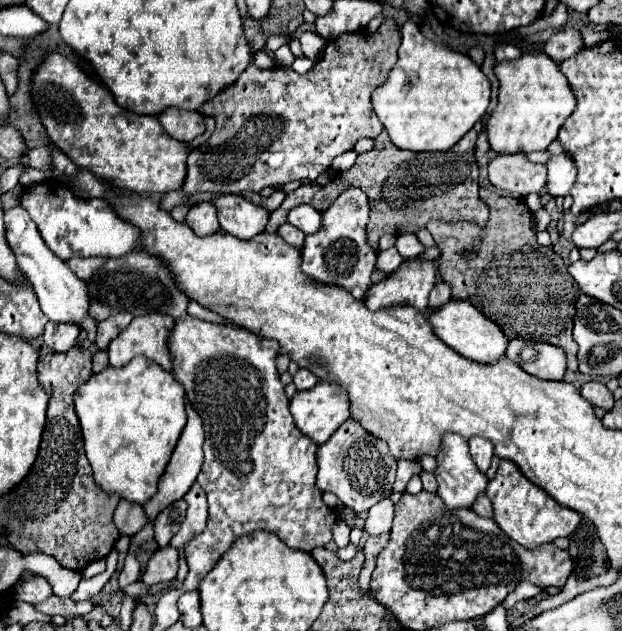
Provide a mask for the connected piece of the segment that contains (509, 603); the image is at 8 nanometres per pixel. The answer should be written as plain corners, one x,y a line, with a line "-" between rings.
520,584
518,586
518,590
514,590
514,592
510,592
510,596
506,596
506,600
502,602
502,606
506,608
506,610
510,610
518,600
524,600
524,598
532,598
532,596
536,596
536,594
540,594
542,590
538,588
538,586
534,586
534,584

